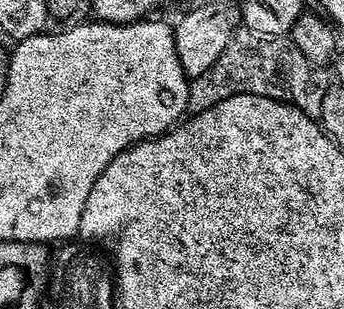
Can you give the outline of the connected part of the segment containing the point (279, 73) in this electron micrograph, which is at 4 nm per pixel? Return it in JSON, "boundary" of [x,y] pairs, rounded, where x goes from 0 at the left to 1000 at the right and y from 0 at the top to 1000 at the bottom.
{"boundary":[[[692,91],[674,107],[669,142],[657,142],[645,181],[634,181],[587,246],[549,262],[544,366],[584,369],[599,362],[599,350],[622,350],[622,337],[683,304],[735,304],[837,330],[890,362],[890,375],[927,385],[948,275],[948,256],[930,239],[939,236],[907,214],[834,120]]]}

